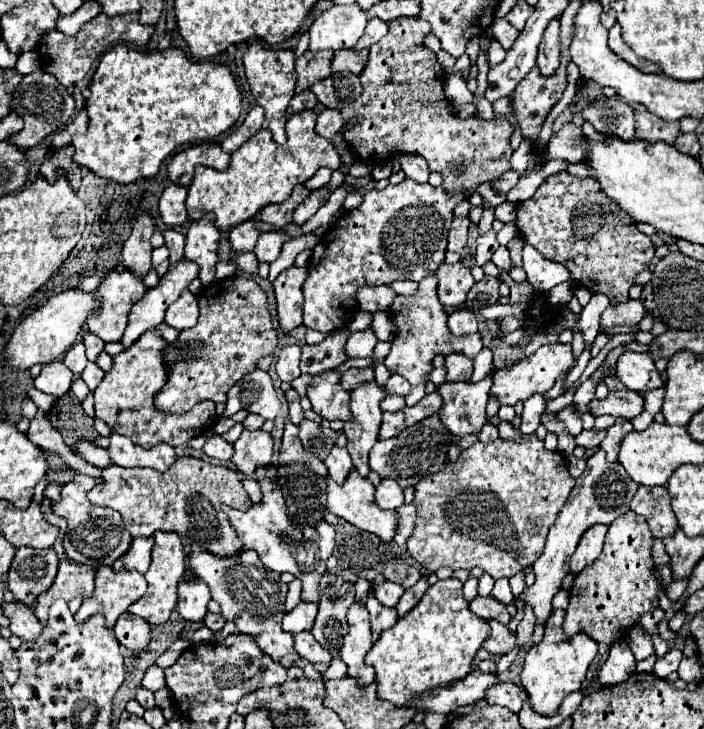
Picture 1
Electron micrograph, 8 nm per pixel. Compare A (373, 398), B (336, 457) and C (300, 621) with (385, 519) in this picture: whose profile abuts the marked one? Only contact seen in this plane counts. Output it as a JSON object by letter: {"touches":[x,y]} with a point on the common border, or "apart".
{"A":{"touches":[358,472]},"B":{"touches":[337,481]},"C":"apart"}

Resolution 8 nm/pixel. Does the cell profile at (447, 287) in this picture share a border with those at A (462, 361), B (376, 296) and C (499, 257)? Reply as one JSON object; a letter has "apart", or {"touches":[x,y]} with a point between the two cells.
{"A":"apart","B":"apart","C":"apart"}

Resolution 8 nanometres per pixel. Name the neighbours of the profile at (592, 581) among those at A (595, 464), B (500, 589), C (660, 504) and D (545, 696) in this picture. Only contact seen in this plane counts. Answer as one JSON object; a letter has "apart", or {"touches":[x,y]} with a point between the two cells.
{"A":{"touches":[618,516]},"B":"apart","C":{"touches":[644,519]},"D":{"touches":[575,633]}}

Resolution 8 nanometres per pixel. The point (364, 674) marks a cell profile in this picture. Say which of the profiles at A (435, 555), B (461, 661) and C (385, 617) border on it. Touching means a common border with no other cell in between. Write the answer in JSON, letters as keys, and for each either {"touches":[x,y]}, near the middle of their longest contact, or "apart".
{"A":"apart","B":{"touches":[370,664]},"C":{"touches":[368,612]}}

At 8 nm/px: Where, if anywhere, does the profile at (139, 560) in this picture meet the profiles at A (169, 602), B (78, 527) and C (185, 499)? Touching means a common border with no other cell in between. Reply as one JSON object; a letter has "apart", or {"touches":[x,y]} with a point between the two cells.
{"A":{"touches":[150,554]},"B":{"touches":[124,552]},"C":{"touches":[142,535]}}

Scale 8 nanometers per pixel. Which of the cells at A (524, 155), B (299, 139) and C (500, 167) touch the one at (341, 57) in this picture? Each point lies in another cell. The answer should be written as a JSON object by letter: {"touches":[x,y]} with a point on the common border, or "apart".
{"A":"apart","B":"apart","C":{"touches":[365,63]}}

